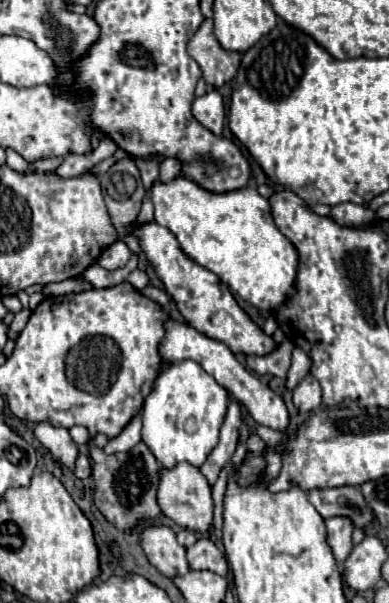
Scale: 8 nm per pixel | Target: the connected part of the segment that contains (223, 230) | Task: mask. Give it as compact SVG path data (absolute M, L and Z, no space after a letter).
M177 176L169 184L155 182L151 198L155 222L169 228L189 258L217 274L245 302L259 310L275 310L295 294L297 250L279 232L269 202L255 188L211 194Z

